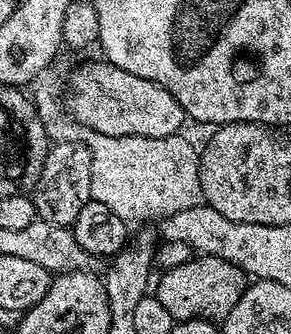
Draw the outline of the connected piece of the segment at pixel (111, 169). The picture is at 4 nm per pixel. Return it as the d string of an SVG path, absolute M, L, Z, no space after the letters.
M43 87L33 95L33 102L45 125L48 139L52 142L82 143L88 148L92 155L90 189L97 191L99 187L99 198L95 202L107 199L107 208L118 219L158 220L203 203L199 185L199 155L194 146L183 147L183 143L175 143L175 134L168 137L171 143L164 139L143 143L145 136L133 136L135 143L119 143L119 138L99 134L91 127L83 127L76 122L65 125L67 111L64 102L49 87Z

